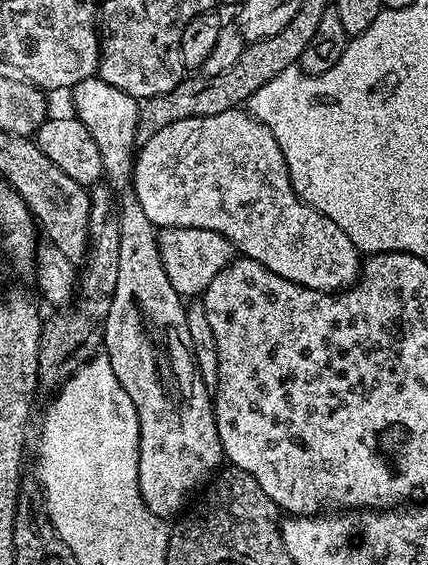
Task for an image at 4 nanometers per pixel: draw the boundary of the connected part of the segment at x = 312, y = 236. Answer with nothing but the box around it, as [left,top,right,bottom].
[133,109,362,293]

